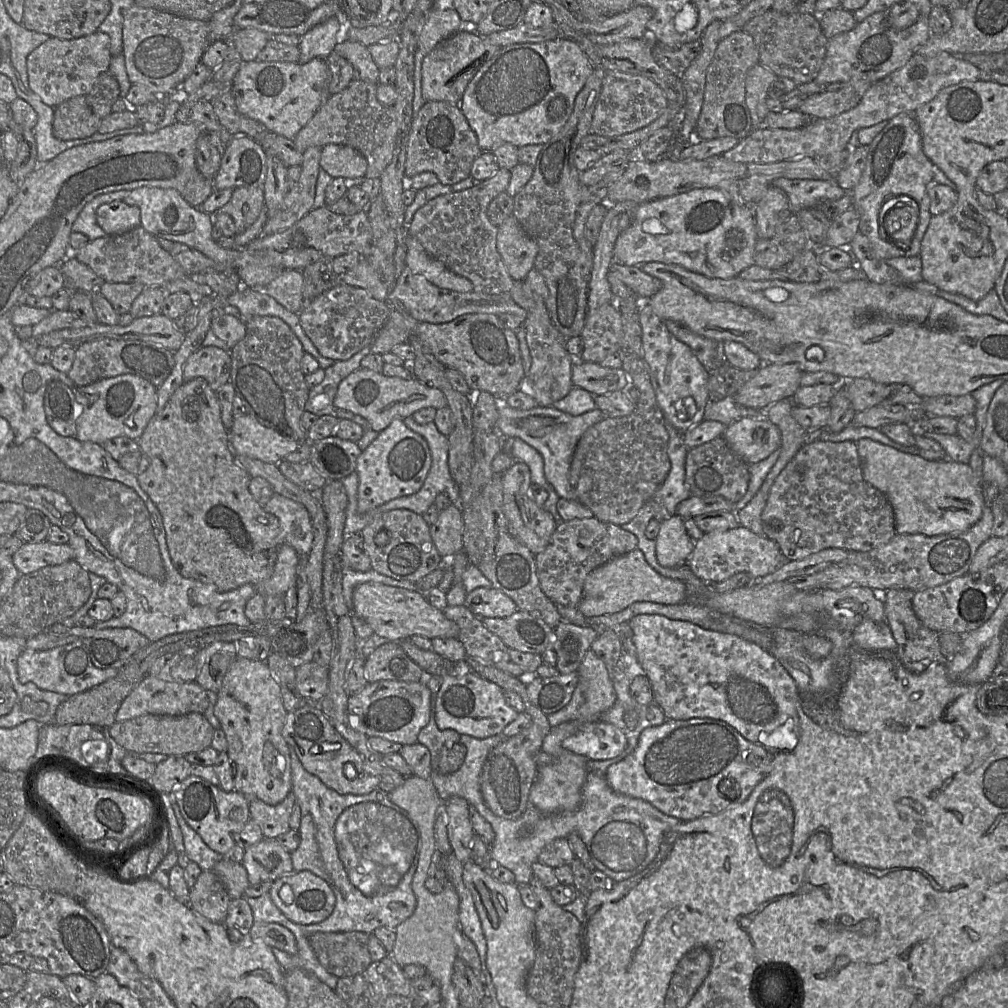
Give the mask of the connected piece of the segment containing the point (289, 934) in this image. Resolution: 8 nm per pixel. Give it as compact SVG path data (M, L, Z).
M254 923L248 935L256 941L262 941L270 947L286 951L291 955L297 953L296 936L292 931L280 924Z

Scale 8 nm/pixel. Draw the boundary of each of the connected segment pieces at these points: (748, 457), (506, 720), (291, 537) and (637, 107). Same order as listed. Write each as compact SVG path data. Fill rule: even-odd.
M742 417L726 425L722 438L747 464L766 459L781 446L782 441L779 429L764 417Z
M473 671L463 675L430 675L424 679L432 691L431 715L440 729L451 729L461 734L485 739L502 734L503 729L520 714L509 706L503 689Z
M274 494L261 507L279 520L282 544L291 546L305 558L313 543L312 519L306 507L279 494Z
M606 71L593 112L590 133L616 136L633 132L657 119L668 105L669 101L663 90L652 80L621 71Z

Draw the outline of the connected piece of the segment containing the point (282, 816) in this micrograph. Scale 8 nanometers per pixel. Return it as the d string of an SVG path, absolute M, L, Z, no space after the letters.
M292 790L276 805L267 804L259 799L249 800L251 820L260 826L264 839L276 839L290 830L289 818L296 804Z

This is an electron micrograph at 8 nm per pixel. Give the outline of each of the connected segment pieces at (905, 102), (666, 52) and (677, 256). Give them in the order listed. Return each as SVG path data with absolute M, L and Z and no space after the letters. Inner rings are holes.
M940 52L929 57L915 53L904 66L872 83L860 103L854 108L831 118L814 119L809 125L796 129L756 127L722 156L734 162L769 164L805 157L820 158L842 150L850 151L850 139L859 129L888 121L901 113L914 114L920 106L930 102L943 88L962 81L978 80L989 80L988 74L977 66L956 58L953 54ZM917 66L925 67L925 77L911 78L910 72Z
M694 40L676 47L653 43L652 54L656 62L674 75L680 76L701 49L701 41Z
M696 188L639 204L634 221L615 242L614 260L638 267L648 262L676 264L710 278L730 279L755 264L754 250L758 239L756 222L750 210L735 204L720 189Z

